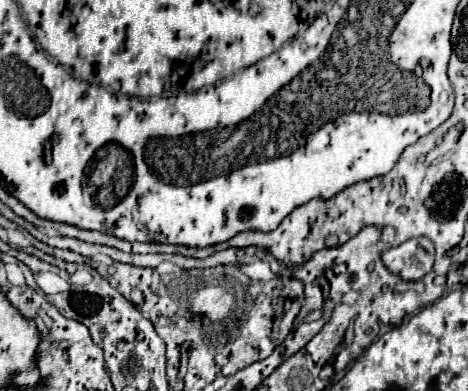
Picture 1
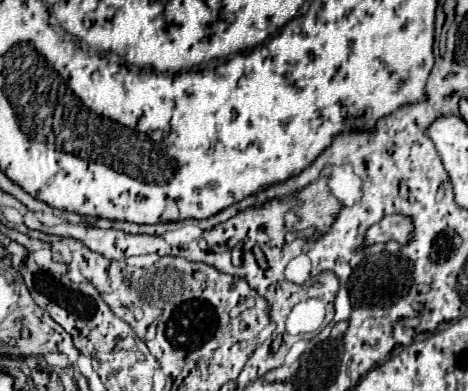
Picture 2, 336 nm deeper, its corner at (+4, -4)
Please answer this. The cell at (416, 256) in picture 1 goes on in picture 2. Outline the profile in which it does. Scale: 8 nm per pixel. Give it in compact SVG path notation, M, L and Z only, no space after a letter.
M390 214L368 228L364 246L374 246L376 242L388 242L388 240L396 240L400 246L406 246L412 242L412 230L414 224L410 216Z

